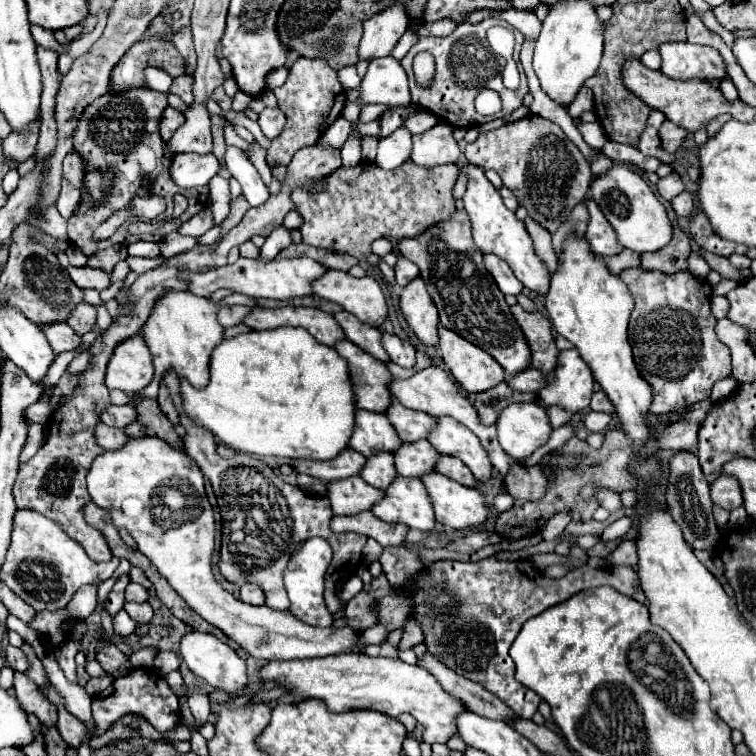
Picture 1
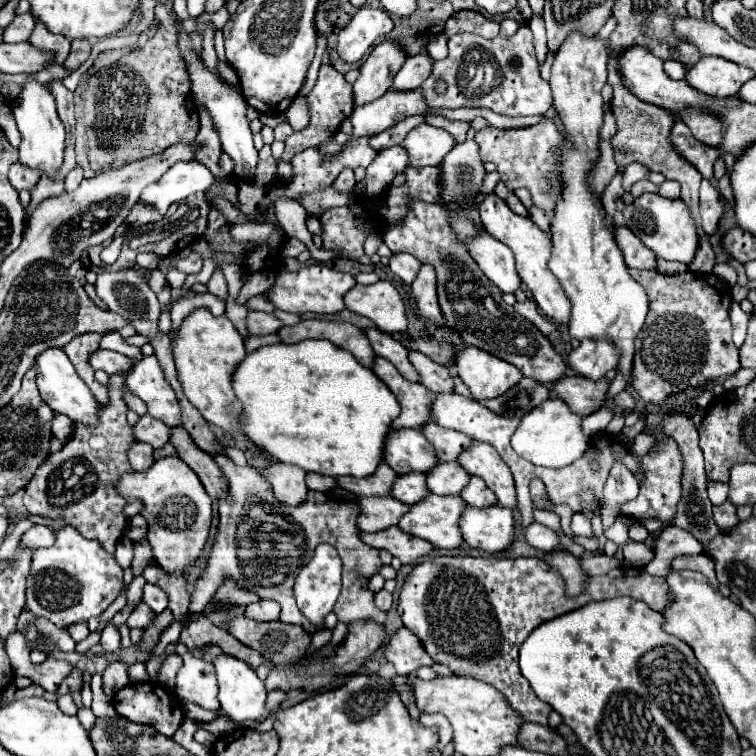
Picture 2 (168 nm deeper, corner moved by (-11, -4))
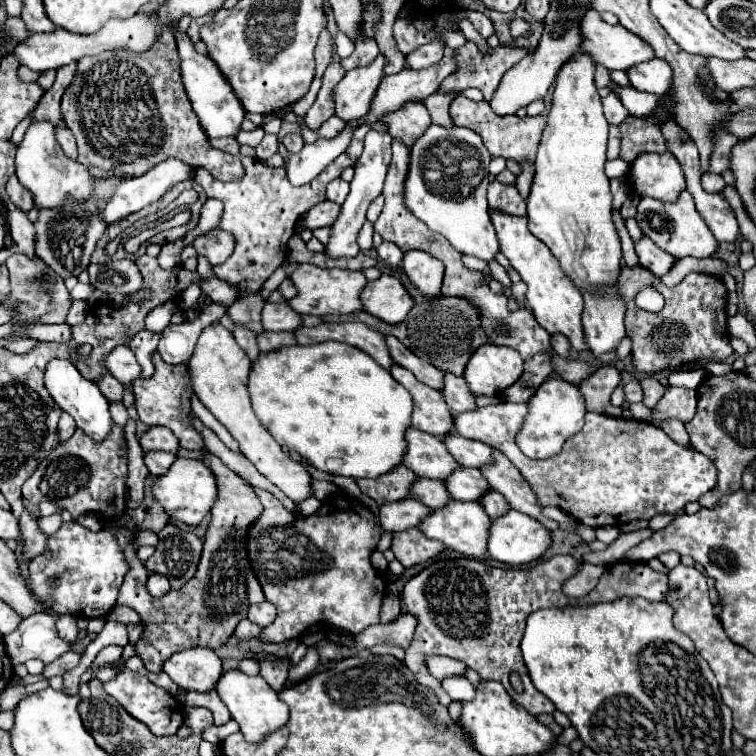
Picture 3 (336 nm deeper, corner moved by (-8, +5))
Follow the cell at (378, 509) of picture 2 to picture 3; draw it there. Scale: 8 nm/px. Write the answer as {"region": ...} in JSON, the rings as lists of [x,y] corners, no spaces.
{"region":[[[413,498],[389,502],[379,508],[381,526],[387,532],[403,532],[409,528],[417,528],[421,524],[421,520],[425,520],[425,516],[429,516],[429,514],[431,514],[431,510]]]}

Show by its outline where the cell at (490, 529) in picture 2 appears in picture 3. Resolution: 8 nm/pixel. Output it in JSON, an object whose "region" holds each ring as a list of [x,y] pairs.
{"region":[[[509,510],[505,516],[493,520],[491,524],[491,532],[489,532],[489,554],[491,558],[509,564],[509,566],[525,566],[525,564],[533,564],[537,562],[547,548],[551,546],[553,538],[551,532],[535,518],[521,514],[517,510]]]}

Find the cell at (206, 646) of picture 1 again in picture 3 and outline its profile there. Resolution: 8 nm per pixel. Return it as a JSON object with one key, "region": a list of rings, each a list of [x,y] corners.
{"region":[[[229,670],[221,676],[217,682],[217,694],[225,702],[225,706],[231,712],[231,718],[239,724],[239,730],[243,732],[245,740],[249,744],[257,744],[259,740],[265,740],[265,736],[281,730],[289,722],[289,708],[283,700],[279,700],[277,692],[269,688],[269,684],[261,676],[247,676],[239,670]]]}

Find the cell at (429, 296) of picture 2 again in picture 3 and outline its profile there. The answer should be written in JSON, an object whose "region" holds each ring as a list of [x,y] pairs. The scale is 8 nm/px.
{"region":[[[413,250],[403,256],[401,268],[423,294],[429,296],[439,294],[443,280],[443,264],[437,258],[429,256],[427,252]]]}

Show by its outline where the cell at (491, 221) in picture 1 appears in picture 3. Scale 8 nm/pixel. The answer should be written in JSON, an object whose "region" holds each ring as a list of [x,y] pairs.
{"region":[[[491,212],[491,222],[497,232],[499,250],[509,260],[509,264],[519,272],[521,280],[529,286],[527,290],[527,304],[539,322],[549,334],[563,334],[571,348],[577,352],[585,352],[585,336],[581,326],[581,312],[583,312],[583,298],[575,284],[571,284],[569,276],[561,272],[561,266],[557,264],[557,258],[527,230],[527,218],[509,216],[501,212]]]}

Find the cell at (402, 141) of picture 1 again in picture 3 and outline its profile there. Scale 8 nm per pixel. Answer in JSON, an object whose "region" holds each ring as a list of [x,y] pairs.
{"region":[[[369,130],[365,136],[365,150],[355,166],[355,176],[351,180],[351,192],[347,196],[347,200],[341,206],[341,212],[335,220],[335,224],[331,226],[331,238],[325,246],[325,254],[331,258],[343,258],[343,256],[357,256],[359,254],[359,246],[357,246],[357,234],[361,230],[361,226],[365,224],[365,212],[369,208],[369,204],[381,194],[383,190],[383,182],[385,182],[385,174],[387,174],[387,166],[391,162],[391,136],[387,132],[379,132],[379,130]]]}

